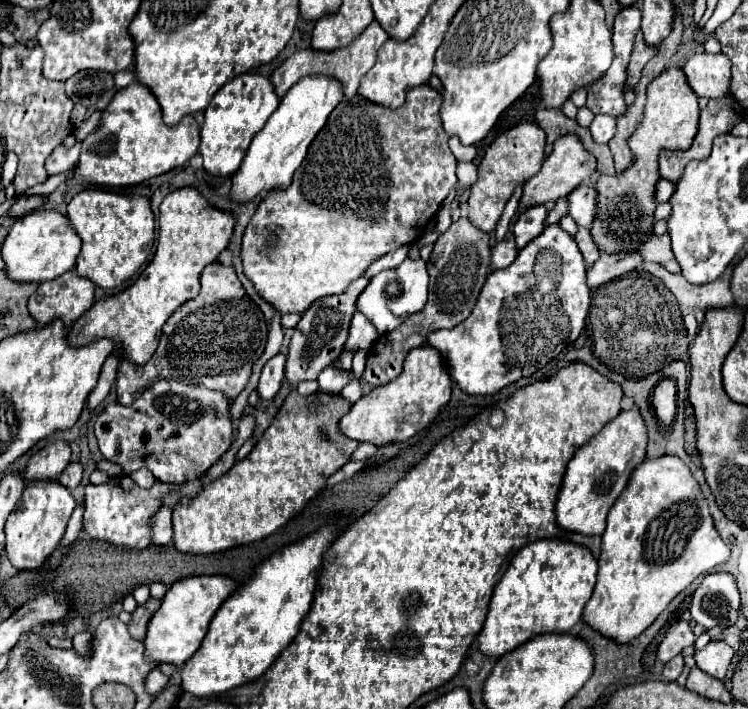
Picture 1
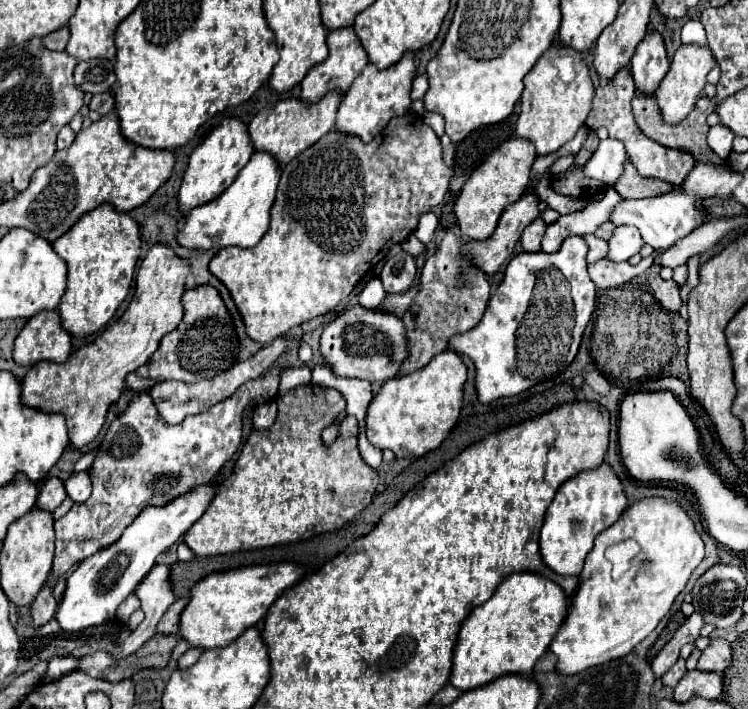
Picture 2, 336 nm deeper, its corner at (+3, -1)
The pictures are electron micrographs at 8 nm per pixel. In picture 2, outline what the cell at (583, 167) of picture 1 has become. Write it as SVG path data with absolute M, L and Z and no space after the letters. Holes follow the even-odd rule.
M524 193L516 203L504 209L492 237L486 241L466 239L466 253L472 255L472 261L476 261L480 269L486 269L488 275L496 273L498 267L512 257L524 227L542 215L538 205L540 199L536 193Z

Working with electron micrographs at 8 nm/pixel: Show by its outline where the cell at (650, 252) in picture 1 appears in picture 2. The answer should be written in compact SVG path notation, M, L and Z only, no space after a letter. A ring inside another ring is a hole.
M654 275L654 277L650 277L648 287L654 293L654 297L664 305L664 309L668 309L668 311L680 309L680 305L682 305L680 289L674 281L664 281L660 275Z

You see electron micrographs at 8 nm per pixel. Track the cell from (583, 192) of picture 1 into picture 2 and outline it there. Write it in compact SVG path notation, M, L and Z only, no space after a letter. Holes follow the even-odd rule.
M618 225L618 227L614 227L612 237L608 239L608 259L628 261L632 255L636 255L640 251L642 245L644 245L644 241L636 227Z

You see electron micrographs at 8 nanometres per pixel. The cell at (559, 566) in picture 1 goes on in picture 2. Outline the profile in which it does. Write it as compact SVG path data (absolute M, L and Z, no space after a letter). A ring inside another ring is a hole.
M512 573L496 593L464 621L454 649L450 683L460 691L482 687L502 675L530 675L534 663L556 637L568 617L568 595L538 573Z

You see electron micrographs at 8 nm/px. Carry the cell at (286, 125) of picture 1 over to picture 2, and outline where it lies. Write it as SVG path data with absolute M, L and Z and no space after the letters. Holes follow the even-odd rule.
M254 151L246 167L238 173L234 183L216 199L206 205L194 207L186 215L186 223L178 233L178 243L188 249L212 249L212 247L252 247L270 225L270 207L274 205L276 189L280 181L280 161L268 151Z

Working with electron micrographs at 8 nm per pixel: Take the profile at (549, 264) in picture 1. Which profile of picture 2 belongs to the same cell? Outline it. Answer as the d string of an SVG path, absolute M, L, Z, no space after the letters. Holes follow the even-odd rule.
M568 237L560 249L552 255L548 253L518 253L506 267L504 279L490 297L482 321L464 335L456 335L448 341L448 347L460 355L472 359L476 367L476 391L478 399L490 403L500 397L518 395L536 383L544 381L548 375L554 377L562 373L578 353L582 333L596 309L596 287L586 269L588 245L582 237Z

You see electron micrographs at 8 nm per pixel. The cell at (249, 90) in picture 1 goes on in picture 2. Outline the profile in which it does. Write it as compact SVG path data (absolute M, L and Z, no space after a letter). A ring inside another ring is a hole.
M224 117L220 127L216 127L190 155L188 169L184 173L184 179L178 191L180 211L188 213L198 205L204 205L206 201L216 199L236 179L238 171L248 163L252 153L254 153L254 145L252 145L246 123L240 117Z

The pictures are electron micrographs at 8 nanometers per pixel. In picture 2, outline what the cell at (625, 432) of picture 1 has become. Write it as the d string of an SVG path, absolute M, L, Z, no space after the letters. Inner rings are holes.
M606 461L596 469L582 471L564 481L546 511L540 531L540 553L544 563L560 575L578 575L584 567L586 555L594 547L594 537L616 523L626 505L628 499L622 481Z

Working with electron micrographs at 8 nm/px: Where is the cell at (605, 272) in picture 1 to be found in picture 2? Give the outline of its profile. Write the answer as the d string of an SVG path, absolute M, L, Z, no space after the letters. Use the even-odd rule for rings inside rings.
M710 219L708 223L704 223L700 229L696 229L692 235L680 239L672 249L662 251L658 255L658 263L662 267L678 267L682 263L686 263L690 257L694 255L702 255L710 249L714 249L714 245L726 237L732 229L732 221L728 219Z

